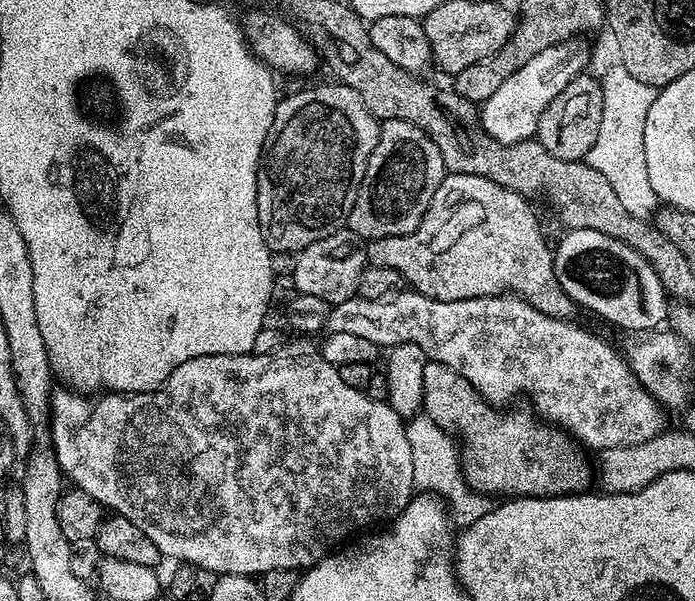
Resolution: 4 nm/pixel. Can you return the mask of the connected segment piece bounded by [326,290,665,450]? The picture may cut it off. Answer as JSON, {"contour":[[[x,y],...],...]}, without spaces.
{"contour":[[[411,290],[397,291],[386,300],[367,300],[357,294],[350,297],[346,302],[331,305],[326,328],[328,332],[337,332],[338,334],[359,334],[361,338],[366,338],[369,342],[374,342],[381,346],[414,342],[414,346],[422,346],[422,350],[428,355],[429,361],[453,368],[459,376],[466,378],[466,382],[470,382],[470,386],[474,386],[479,390],[480,396],[487,404],[508,406],[511,405],[508,403],[515,396],[528,396],[529,402],[533,404],[531,407],[539,419],[567,432],[573,440],[579,442],[588,450],[591,450],[591,448],[603,450],[605,448],[634,446],[638,442],[652,440],[654,437],[660,435],[662,429],[665,427],[664,416],[660,413],[662,411],[661,405],[636,381],[636,376],[632,373],[631,368],[629,368],[627,359],[624,359],[621,355],[620,357],[616,356],[615,350],[610,345],[599,340],[594,333],[587,332],[584,328],[579,328],[576,322],[572,320],[556,320],[553,316],[547,316],[542,310],[538,310],[530,302],[526,302],[521,298],[521,296],[505,294],[503,296],[470,298],[469,300],[459,300],[458,302],[442,302],[429,296],[423,296],[421,292]]]}

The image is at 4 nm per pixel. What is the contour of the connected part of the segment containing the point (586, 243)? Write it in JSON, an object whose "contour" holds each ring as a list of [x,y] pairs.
{"contour":[[[573,228],[563,234],[565,236],[561,238],[560,245],[555,245],[554,248],[552,269],[562,290],[572,299],[573,304],[583,311],[585,308],[586,311],[601,316],[606,323],[613,324],[616,328],[625,328],[628,332],[640,332],[636,334],[651,333],[667,321],[670,296],[665,292],[656,271],[634,249],[623,244],[621,240],[610,238],[598,230]]]}

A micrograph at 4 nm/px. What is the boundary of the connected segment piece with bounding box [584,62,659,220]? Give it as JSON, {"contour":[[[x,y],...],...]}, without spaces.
{"contour":[[[619,62],[612,64],[600,80],[603,90],[602,120],[594,145],[584,160],[592,169],[605,175],[622,206],[632,217],[648,220],[657,211],[658,201],[646,171],[645,124],[646,115],[650,112],[659,89],[632,78]]]}

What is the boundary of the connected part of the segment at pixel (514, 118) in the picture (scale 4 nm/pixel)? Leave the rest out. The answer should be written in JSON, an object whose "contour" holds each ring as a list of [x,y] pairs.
{"contour":[[[578,38],[566,40],[527,57],[520,68],[505,75],[498,89],[481,105],[481,128],[499,144],[517,144],[518,141],[533,139],[537,122],[550,104],[566,88],[575,76],[583,73],[588,50]]]}

